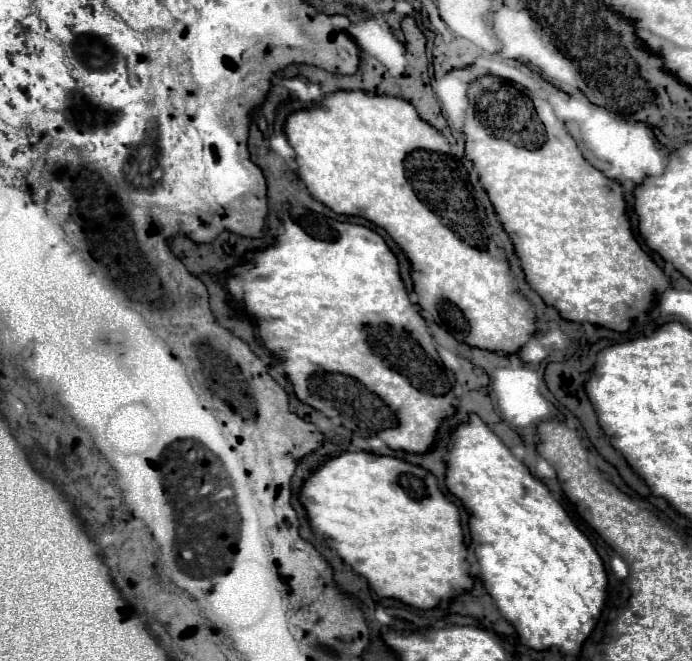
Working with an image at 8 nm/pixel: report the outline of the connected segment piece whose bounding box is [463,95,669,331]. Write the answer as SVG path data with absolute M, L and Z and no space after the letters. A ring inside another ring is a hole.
M507 95L501 97L501 117L465 117L465 157L471 159L479 171L479 181L515 247L525 279L545 305L555 307L567 321L587 321L613 331L627 331L633 319L649 311L653 293L667 289L669 281L633 237L625 215L621 185L613 179L609 181L601 171L589 165L569 133L561 131L557 141L549 139L533 109L523 107L527 103L531 103L529 95ZM505 119L523 121L523 125L511 129L509 125L505 127Z

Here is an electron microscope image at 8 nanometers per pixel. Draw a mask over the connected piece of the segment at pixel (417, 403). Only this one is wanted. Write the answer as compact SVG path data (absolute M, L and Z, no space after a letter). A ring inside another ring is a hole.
M287 205L283 211L279 211L279 219L283 225L283 233L279 233L275 237L275 241L261 249L261 251L247 251L243 257L243 263L235 265L229 273L229 277L223 281L223 289L231 295L231 305L235 309L241 309L245 315L253 317L257 321L257 331L259 331L259 339L263 341L265 349L277 359L277 363L283 367L287 379L293 385L293 391L297 395L299 401L311 405L313 409L321 411L327 417L339 417L341 425L357 435L363 437L379 437L383 439L391 449L401 449L407 453L425 453L433 441L435 441L435 431L441 423L441 419L445 419L447 415L453 413L453 373L447 371L441 365L441 359L437 355L433 337L427 331L427 325L423 321L423 317L419 315L419 311L413 307L413 303L409 301L409 295L405 291L405 285L399 277L399 263L397 257L391 253L391 249L387 247L387 243L383 241L381 235L377 235L373 229L365 227L365 225L357 225L357 223L347 223L347 221L335 221L329 219L325 215L313 213L301 205ZM311 267L329 267L329 269L321 269L311 273Z

